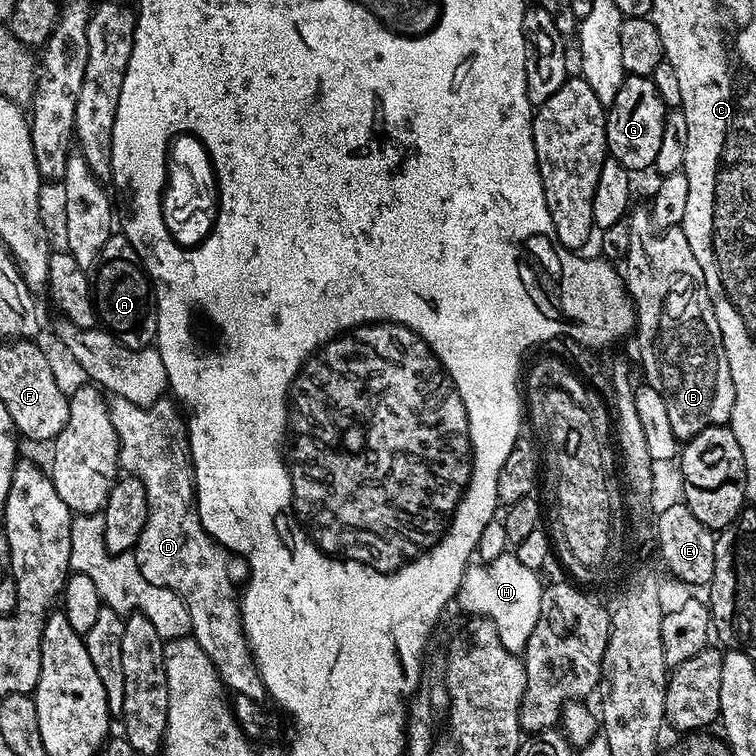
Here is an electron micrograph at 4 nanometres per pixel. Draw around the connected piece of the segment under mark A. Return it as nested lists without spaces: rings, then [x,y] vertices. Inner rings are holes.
[[[113,233],[106,246],[102,246],[100,260],[94,269],[94,312],[99,323],[116,336],[122,346],[153,347],[156,338],[156,297],[152,281],[134,246],[130,246],[123,233]]]

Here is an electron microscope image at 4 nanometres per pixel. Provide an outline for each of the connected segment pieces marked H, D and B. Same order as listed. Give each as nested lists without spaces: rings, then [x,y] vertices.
[[[514,554],[496,556],[489,564],[476,562],[468,567],[462,578],[458,604],[461,604],[472,616],[490,618],[490,622],[494,622],[494,626],[498,626],[498,638],[502,638],[502,646],[506,646],[506,650],[520,654],[523,653],[526,642],[530,642],[530,634],[534,634],[534,626],[538,623],[538,614],[542,610],[542,594],[545,585],[540,584],[540,578],[537,572],[522,566],[522,562],[518,562],[518,558]]]
[[[121,396],[108,400],[110,422],[114,422],[120,443],[120,467],[127,475],[136,476],[146,490],[148,517],[134,549],[138,570],[146,582],[174,590],[182,598],[190,614],[190,635],[214,662],[225,689],[237,696],[260,698],[265,695],[264,683],[244,636],[238,584],[236,588],[236,580],[247,581],[248,564],[212,540],[198,518],[188,430],[179,411],[168,398],[146,408]]]
[[[633,207],[627,221],[630,226],[630,250],[626,257],[626,292],[634,301],[636,310],[634,340],[640,343],[640,364],[648,379],[645,380],[647,387],[658,390],[658,394],[662,394],[662,402],[666,402],[670,426],[677,441],[687,442],[711,424],[727,425],[732,419],[734,382],[730,378],[718,318],[714,318],[714,306],[702,266],[698,266],[698,258],[694,258],[694,250],[690,250],[690,242],[686,242],[683,227],[657,228],[647,207]]]

